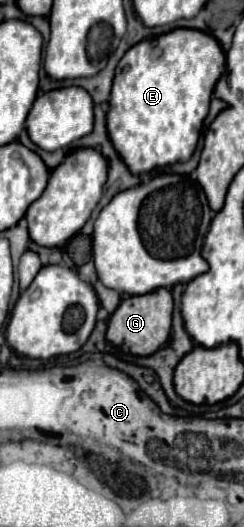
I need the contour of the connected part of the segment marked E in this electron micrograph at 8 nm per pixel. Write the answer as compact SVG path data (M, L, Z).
M193 29L145 39L123 55L109 99L107 131L133 175L191 159L209 113L213 87L223 71L225 53L215 37Z

